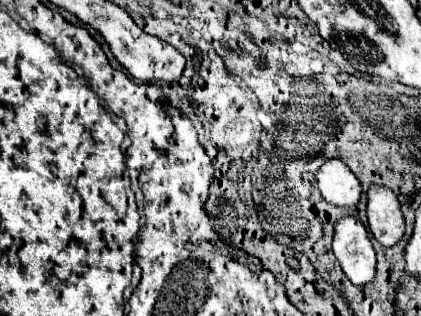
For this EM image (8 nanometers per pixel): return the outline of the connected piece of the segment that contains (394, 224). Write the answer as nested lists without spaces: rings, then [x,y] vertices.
[[[371,186],[369,188],[369,204],[367,204],[367,220],[373,236],[385,248],[401,242],[405,234],[405,218],[401,214],[399,198],[391,188]]]

